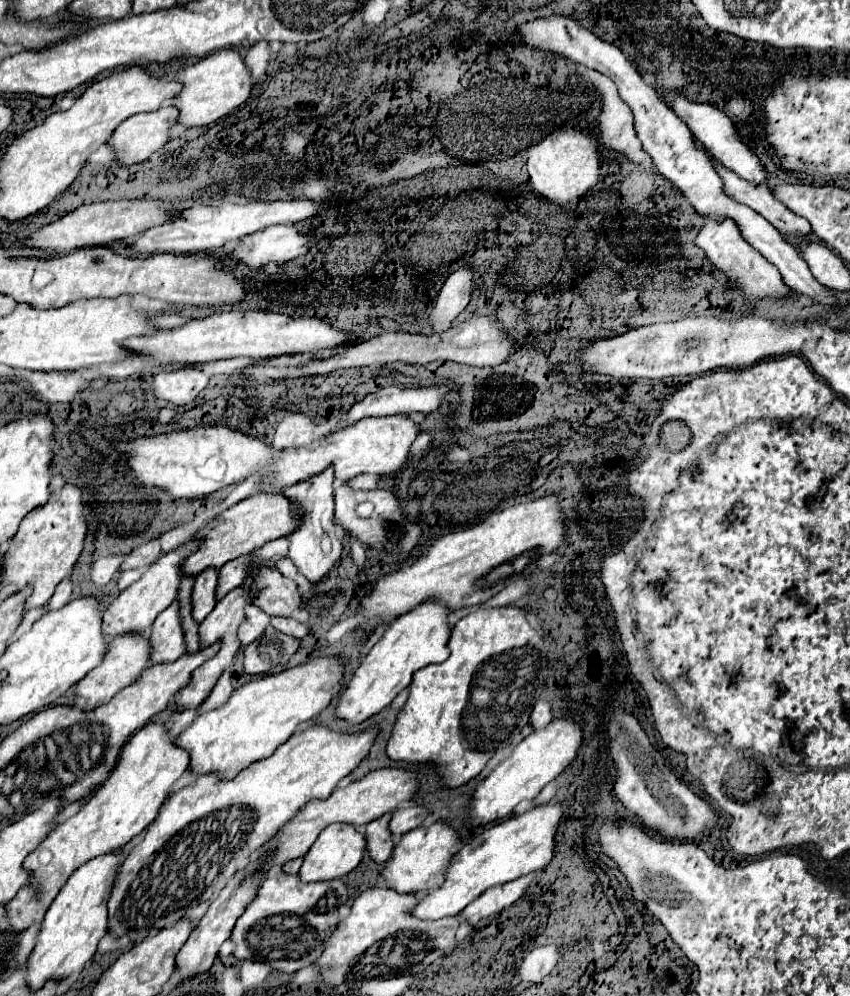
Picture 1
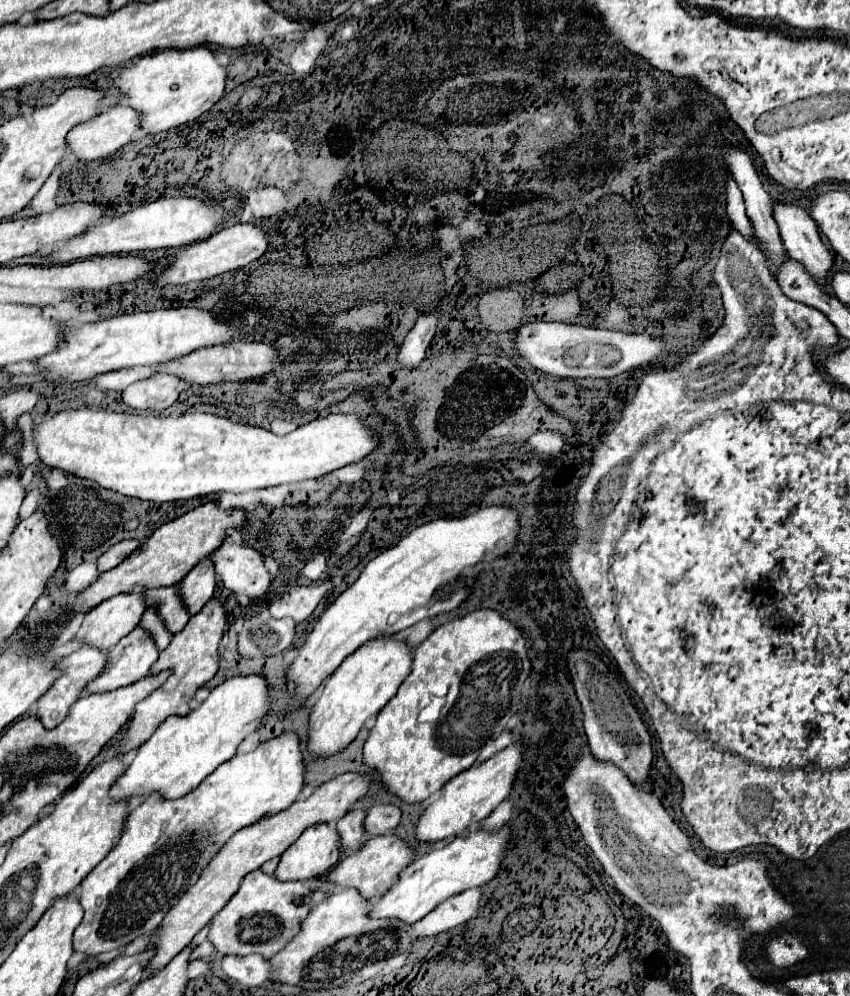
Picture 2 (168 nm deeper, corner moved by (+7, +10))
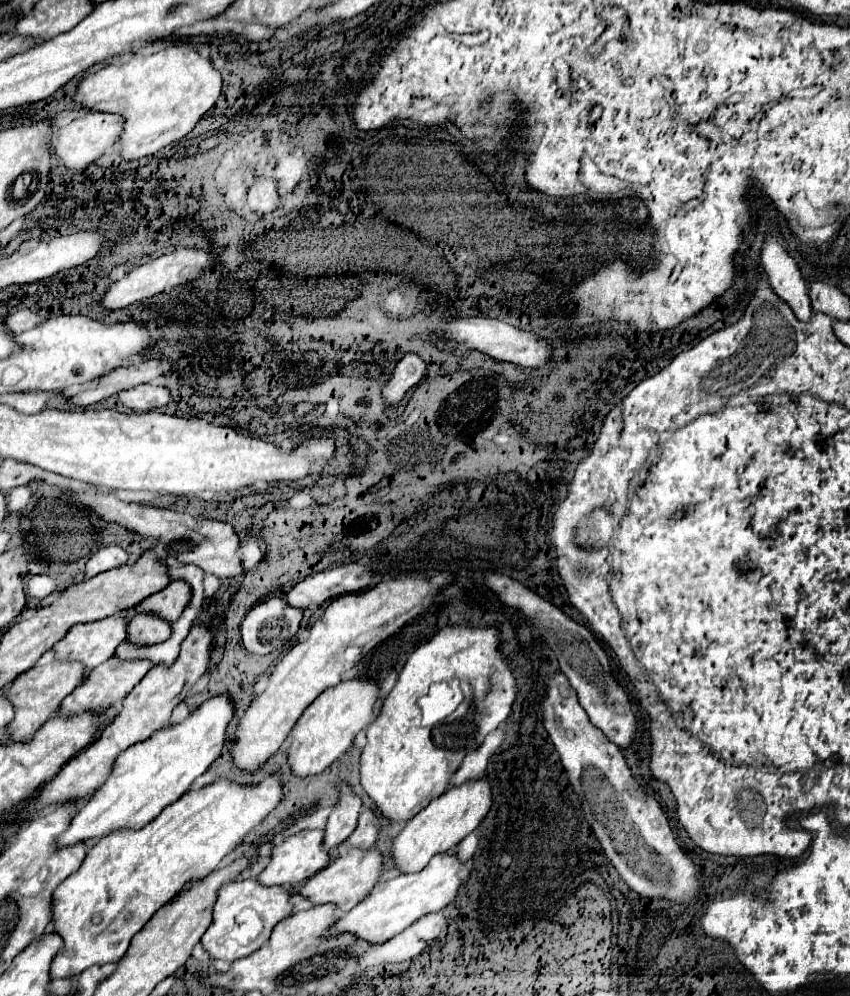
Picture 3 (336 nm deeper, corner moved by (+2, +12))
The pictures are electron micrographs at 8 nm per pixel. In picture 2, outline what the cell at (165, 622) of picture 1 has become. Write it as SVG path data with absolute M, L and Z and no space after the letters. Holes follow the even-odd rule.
M136 627L116 647L108 651L108 663L104 671L88 683L88 691L100 693L118 689L146 677L158 659L154 637L144 627Z

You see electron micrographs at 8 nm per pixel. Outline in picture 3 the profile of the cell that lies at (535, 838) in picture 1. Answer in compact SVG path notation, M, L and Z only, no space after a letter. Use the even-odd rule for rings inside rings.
M449 851L449 853L435 855L429 861L429 865L421 869L419 873L405 873L391 881L379 881L377 887L369 891L369 897L365 897L361 903L357 903L357 907L353 907L349 913L339 917L333 929L329 929L325 937L337 937L337 935L349 933L367 943L389 941L391 937L405 931L409 925L413 925L423 915L429 915L433 911L447 907L455 899L459 887L463 885L463 881L459 879L459 871L465 865L467 863L459 861L455 853Z

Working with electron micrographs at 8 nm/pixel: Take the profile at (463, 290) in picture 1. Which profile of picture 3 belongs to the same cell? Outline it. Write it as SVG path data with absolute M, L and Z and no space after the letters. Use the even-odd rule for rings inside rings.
M413 353L405 355L397 363L397 367L395 367L391 379L387 381L387 385L383 387L383 399L385 399L387 407L389 409L399 407L405 393L411 387L415 387L423 377L425 377L425 361L419 355L413 355Z

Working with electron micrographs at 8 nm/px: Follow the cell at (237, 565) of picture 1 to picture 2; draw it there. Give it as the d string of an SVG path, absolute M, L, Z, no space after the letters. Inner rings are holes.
M202 559L182 581L180 581L180 593L184 597L184 603L190 611L190 615L198 613L206 601L214 595L216 589L216 573L212 569L212 559Z

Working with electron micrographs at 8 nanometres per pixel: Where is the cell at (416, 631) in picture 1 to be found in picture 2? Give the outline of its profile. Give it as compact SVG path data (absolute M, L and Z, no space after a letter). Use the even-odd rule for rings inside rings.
M380 635L368 643L364 643L356 653L348 655L342 665L334 671L334 675L330 675L330 679L324 683L324 689L320 693L320 697L316 699L314 707L312 707L312 715L310 715L310 725L308 725L308 747L312 753L316 755L334 755L338 751L342 751L360 731L360 727L364 725L364 721L372 715L376 715L398 691L400 683L408 677L410 669L412 669L412 657L414 651L408 645L406 639L398 639L396 635Z

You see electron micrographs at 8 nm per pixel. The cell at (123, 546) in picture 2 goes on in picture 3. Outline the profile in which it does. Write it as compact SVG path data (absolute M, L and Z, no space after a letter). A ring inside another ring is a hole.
M111 545L111 547L101 547L85 565L85 575L87 577L95 577L103 571L109 571L109 569L115 569L115 567L121 567L127 563L127 553L117 547L117 545Z

